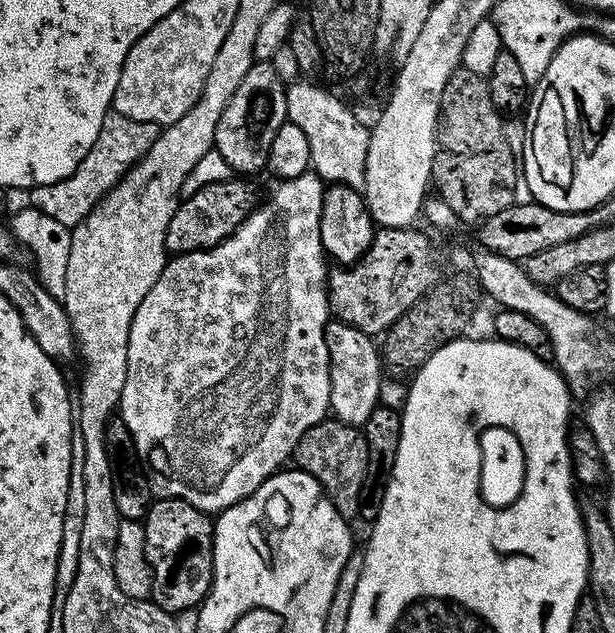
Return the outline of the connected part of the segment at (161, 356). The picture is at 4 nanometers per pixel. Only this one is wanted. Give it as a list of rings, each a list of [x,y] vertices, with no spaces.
[[[311,170],[300,174],[300,178],[283,180],[277,186],[279,188],[271,194],[270,200],[264,201],[263,204],[261,201],[254,211],[246,217],[246,221],[227,240],[220,241],[215,248],[201,248],[198,252],[184,252],[167,259],[156,286],[152,286],[152,290],[148,290],[148,294],[144,294],[144,302],[140,302],[140,307],[137,308],[136,314],[132,318],[132,330],[128,334],[128,378],[124,382],[124,390],[122,391],[122,402],[120,405],[122,416],[120,416],[120,420],[130,431],[130,437],[134,440],[134,448],[138,451],[138,463],[145,475],[146,482],[150,485],[150,491],[155,497],[164,500],[183,500],[207,514],[220,513],[236,502],[240,502],[244,497],[252,495],[266,479],[273,476],[275,472],[285,465],[282,464],[285,460],[287,463],[293,457],[294,447],[300,442],[300,438],[304,438],[306,431],[312,426],[316,426],[320,421],[327,419],[330,412],[330,355],[326,345],[326,325],[331,319],[332,313],[330,303],[326,297],[328,257],[323,252],[322,243],[320,242],[320,210],[322,209],[324,181],[317,172]]]

